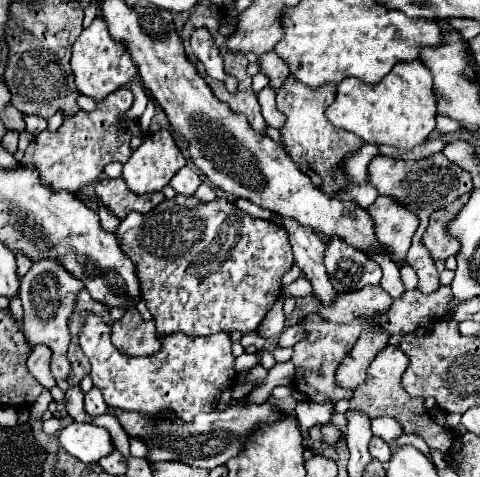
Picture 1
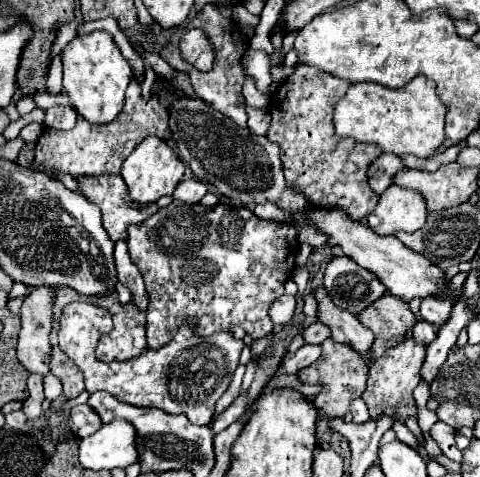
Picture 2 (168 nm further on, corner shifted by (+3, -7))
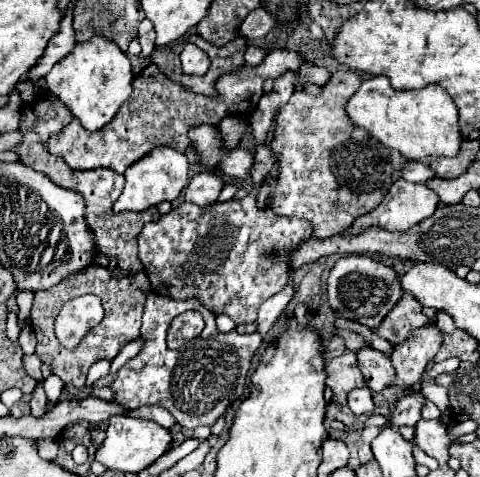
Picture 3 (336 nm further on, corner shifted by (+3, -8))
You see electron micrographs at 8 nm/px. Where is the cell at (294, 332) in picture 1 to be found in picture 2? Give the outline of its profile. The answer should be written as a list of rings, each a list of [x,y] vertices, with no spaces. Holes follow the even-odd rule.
[[[314,321],[312,325],[308,325],[304,329],[306,343],[324,343],[328,337],[330,337],[330,329],[320,321]]]

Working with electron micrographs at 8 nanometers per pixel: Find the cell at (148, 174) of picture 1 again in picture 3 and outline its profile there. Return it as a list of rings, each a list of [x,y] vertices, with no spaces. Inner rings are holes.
[[[154,148],[152,152],[148,152],[148,156],[142,156],[140,160],[136,160],[136,164],[130,164],[128,170],[124,172],[126,178],[126,186],[120,194],[120,198],[116,200],[114,208],[116,210],[134,210],[134,212],[142,212],[150,206],[156,206],[162,200],[176,200],[178,194],[182,192],[182,188],[188,184],[188,160],[182,152],[174,150],[174,148]]]

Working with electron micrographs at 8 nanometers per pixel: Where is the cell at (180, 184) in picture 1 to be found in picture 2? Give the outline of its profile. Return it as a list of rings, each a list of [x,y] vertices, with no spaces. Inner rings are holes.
[[[188,179],[188,181],[182,181],[180,187],[176,187],[172,197],[182,203],[198,203],[206,193],[208,193],[206,183],[198,181],[198,179]]]

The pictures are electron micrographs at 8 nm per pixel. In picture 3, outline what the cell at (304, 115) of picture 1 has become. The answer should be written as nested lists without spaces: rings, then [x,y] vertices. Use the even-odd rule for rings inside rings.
[[[334,72],[332,78],[322,86],[322,92],[318,96],[312,96],[306,90],[294,90],[288,104],[282,106],[276,116],[270,150],[276,156],[278,178],[274,194],[270,196],[270,210],[280,216],[308,220],[312,224],[312,238],[318,240],[336,236],[338,232],[348,228],[358,216],[374,210],[386,196],[392,182],[400,178],[400,164],[404,162],[402,154],[370,138],[368,132],[356,128],[346,116],[344,106],[348,98],[356,92],[360,82],[362,78],[356,72]]]

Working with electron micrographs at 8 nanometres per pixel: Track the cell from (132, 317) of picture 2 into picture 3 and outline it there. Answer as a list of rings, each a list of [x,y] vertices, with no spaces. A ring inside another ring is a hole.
[[[90,266],[78,276],[70,276],[68,280],[62,280],[54,288],[36,292],[34,306],[32,306],[32,328],[38,338],[36,354],[40,356],[42,362],[46,362],[52,368],[52,374],[56,374],[64,384],[72,384],[74,388],[84,388],[86,374],[94,362],[112,360],[124,344],[140,336],[140,320],[142,320],[142,310],[146,302],[146,292],[150,292],[150,282],[144,272],[138,272],[134,282],[130,282],[126,276],[112,278],[106,268],[98,268],[98,266]],[[82,294],[100,296],[106,314],[104,314],[104,320],[96,328],[92,328],[92,332],[84,336],[84,340],[80,342],[76,350],[66,350],[58,344],[54,336],[54,318],[58,316],[62,304]]]

